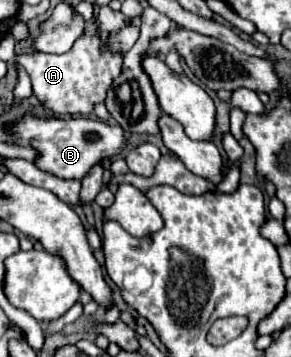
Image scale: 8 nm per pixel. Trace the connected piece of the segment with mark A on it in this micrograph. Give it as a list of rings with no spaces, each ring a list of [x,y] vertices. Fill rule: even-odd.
[[[94,17],[86,21],[84,33],[78,37],[78,41],[72,45],[72,49],[64,55],[50,55],[50,53],[28,53],[20,55],[18,63],[26,69],[32,81],[32,91],[42,103],[44,109],[52,111],[54,115],[80,115],[86,117],[94,111],[96,103],[104,103],[106,93],[114,79],[122,71],[122,53],[112,51],[110,45],[100,45],[100,31],[94,23]]]

